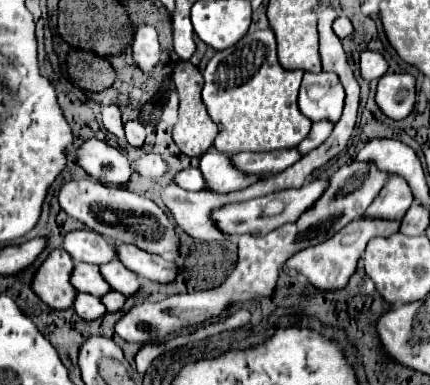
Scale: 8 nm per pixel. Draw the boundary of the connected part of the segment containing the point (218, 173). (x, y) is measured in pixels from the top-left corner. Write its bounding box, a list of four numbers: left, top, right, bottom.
[199,151,257,193]

